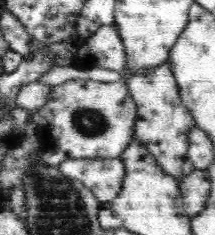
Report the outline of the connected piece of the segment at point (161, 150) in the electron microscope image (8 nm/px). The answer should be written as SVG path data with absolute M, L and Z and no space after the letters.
M169 61L145 74L133 74L127 86L137 108L134 139L140 140L141 147L149 151L165 174L180 179L192 173L194 166L188 158L189 132L196 127L196 123L182 103Z

